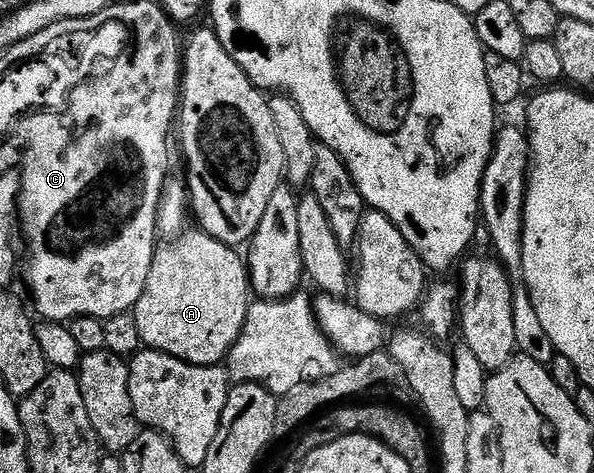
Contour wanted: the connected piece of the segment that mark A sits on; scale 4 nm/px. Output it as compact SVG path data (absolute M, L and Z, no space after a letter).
M199 229L185 230L165 243L168 243L165 247L163 244L156 248L150 277L146 277L146 289L142 289L142 297L134 308L144 347L203 367L223 364L248 316L250 284L245 260L242 255L240 259L241 252L237 248L228 247Z

